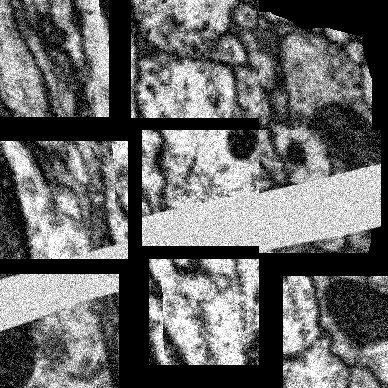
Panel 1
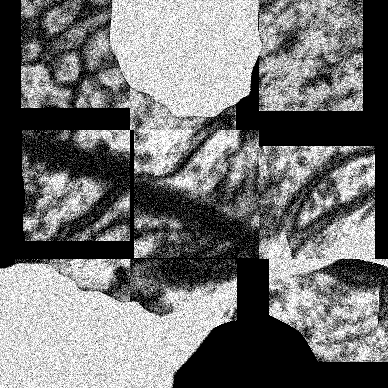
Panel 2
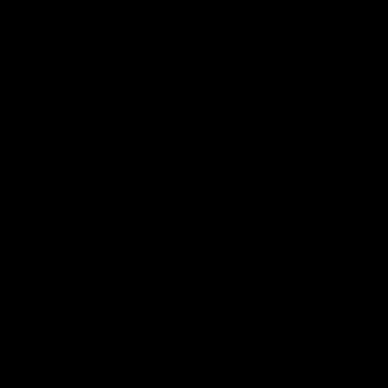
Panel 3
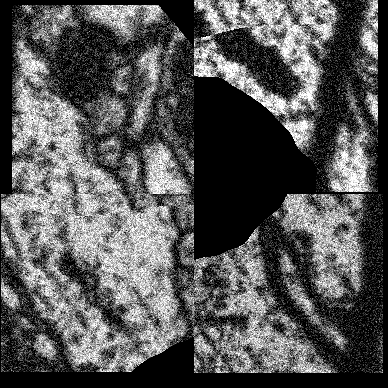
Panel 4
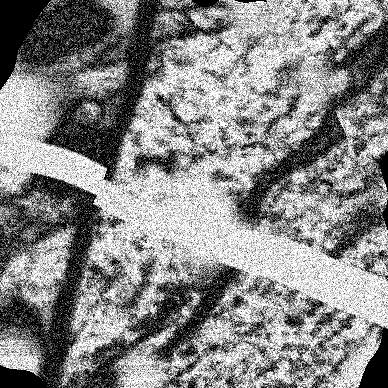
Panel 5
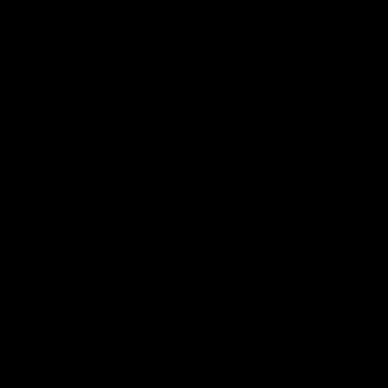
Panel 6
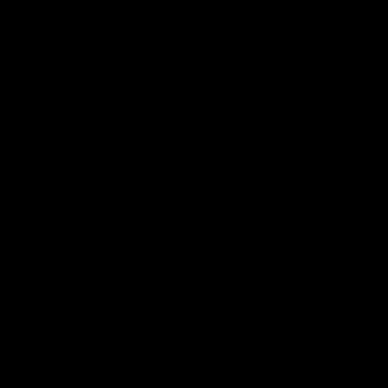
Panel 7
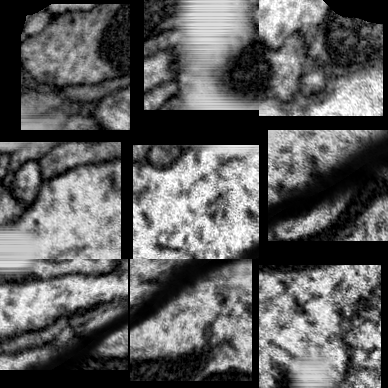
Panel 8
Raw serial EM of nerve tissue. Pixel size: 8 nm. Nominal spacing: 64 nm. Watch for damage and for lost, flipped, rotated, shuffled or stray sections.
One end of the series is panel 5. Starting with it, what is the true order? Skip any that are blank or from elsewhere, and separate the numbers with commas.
5, 4, 8, 1, 2

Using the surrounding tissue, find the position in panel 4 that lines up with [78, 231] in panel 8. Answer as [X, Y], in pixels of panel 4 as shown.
[124, 234]

